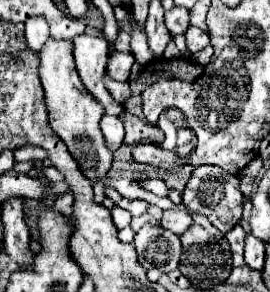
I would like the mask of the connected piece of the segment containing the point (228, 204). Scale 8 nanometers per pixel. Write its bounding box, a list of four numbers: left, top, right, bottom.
[183,165,243,235]

